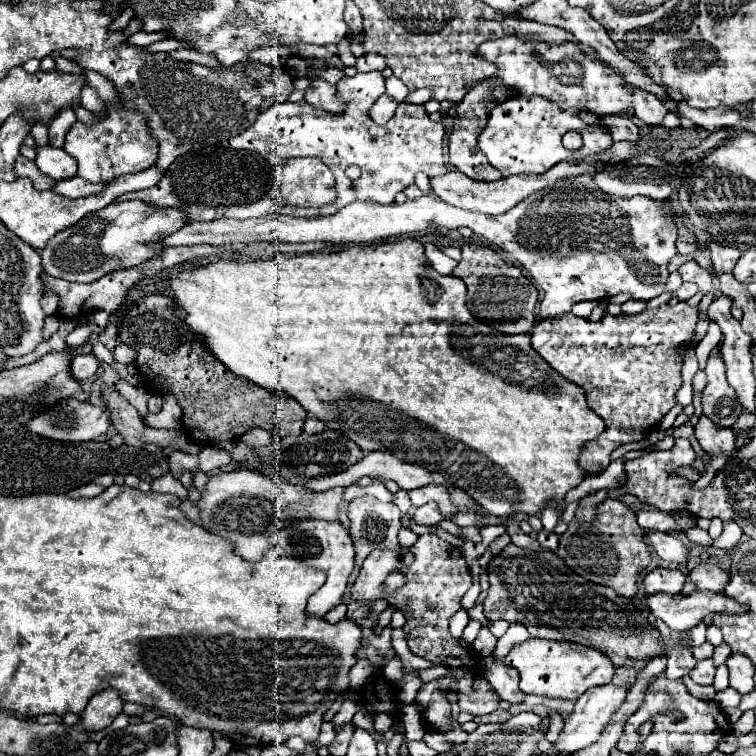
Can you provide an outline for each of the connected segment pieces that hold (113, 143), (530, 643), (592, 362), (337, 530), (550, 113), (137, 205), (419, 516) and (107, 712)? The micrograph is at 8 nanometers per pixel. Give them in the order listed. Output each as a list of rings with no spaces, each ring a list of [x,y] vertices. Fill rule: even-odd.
[[[120,101],[122,109],[110,109],[108,107],[108,117],[98,119],[92,127],[86,127],[84,123],[76,121],[70,133],[66,135],[64,151],[70,153],[78,161],[78,177],[90,181],[90,183],[110,183],[120,175],[126,173],[138,173],[154,165],[158,157],[158,141],[150,137],[146,131],[146,121],[144,115],[134,113],[124,107]]]
[[[528,639],[522,645],[514,645],[506,655],[504,663],[520,673],[520,689],[532,695],[572,699],[576,701],[584,691],[596,685],[606,685],[612,681],[616,667],[598,649],[582,647],[570,641],[548,641],[548,639]]]
[[[678,301],[676,305],[666,304],[656,309],[645,309],[635,315],[604,315],[596,323],[576,317],[574,313],[566,313],[542,319],[534,325],[532,347],[548,361],[552,369],[586,391],[590,409],[596,411],[608,425],[608,429],[596,441],[590,441],[582,449],[580,465],[584,469],[608,467],[610,453],[614,449],[626,443],[642,441],[654,429],[654,425],[658,425],[662,417],[676,405],[676,391],[682,385],[682,355],[678,353],[678,349],[690,343],[690,339],[694,337],[696,321],[698,309],[694,305],[688,305],[686,301]]]
[[[300,519],[296,523],[292,523],[286,529],[276,531],[270,537],[272,545],[282,545],[284,551],[298,561],[306,561],[308,565],[322,569],[328,577],[324,587],[320,587],[314,597],[308,599],[308,613],[310,615],[324,615],[326,611],[330,611],[334,605],[340,603],[342,593],[346,591],[346,581],[348,575],[354,569],[354,545],[352,545],[352,537],[350,533],[344,529],[344,525],[340,521],[322,521],[322,519]]]
[[[520,95],[500,103],[488,119],[486,129],[478,137],[478,147],[488,157],[488,161],[502,171],[504,177],[520,173],[546,173],[550,167],[564,159],[578,159],[578,155],[596,155],[612,145],[612,135],[598,125],[586,125],[580,119],[578,109],[560,109],[542,96]],[[570,129],[582,133],[584,147],[576,153],[566,151],[562,145],[562,135]]]
[[[116,201],[92,215],[86,215],[86,219],[68,227],[68,231],[54,235],[54,239],[50,239],[40,251],[42,269],[52,277],[90,283],[110,271],[130,269],[142,265],[144,261],[158,259],[164,251],[162,239],[180,231],[188,223],[188,213],[178,207],[162,209],[140,201]]]
[[[430,501],[430,503],[426,503],[424,507],[416,509],[414,521],[420,523],[420,525],[436,525],[436,523],[440,523],[440,521],[442,521],[442,515],[440,515],[440,511],[438,511],[438,505],[436,505],[434,501]]]
[[[102,691],[98,695],[94,695],[84,713],[80,715],[82,725],[86,731],[102,731],[106,727],[112,725],[112,721],[116,719],[118,713],[122,713],[122,699],[116,691]]]

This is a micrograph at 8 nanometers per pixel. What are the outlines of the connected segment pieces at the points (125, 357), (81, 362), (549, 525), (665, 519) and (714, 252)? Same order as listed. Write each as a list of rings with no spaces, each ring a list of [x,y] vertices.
[[[116,343],[116,349],[114,349],[114,359],[128,365],[128,363],[134,363],[136,359],[136,351],[130,347],[130,345],[124,345],[124,343]]]
[[[80,355],[80,357],[74,357],[72,359],[72,375],[78,379],[78,381],[86,381],[90,377],[94,377],[100,369],[100,359],[96,355]]]
[[[546,508],[541,515],[543,528],[546,529],[546,531],[553,531],[560,519],[560,515],[557,511],[552,511],[552,508]]]
[[[640,511],[636,514],[637,523],[640,523],[642,527],[646,529],[656,529],[656,531],[668,532],[683,531],[679,528],[669,514],[662,513],[660,511]]]
[[[710,243],[708,249],[710,249],[710,257],[714,261],[714,269],[718,273],[732,273],[734,263],[740,257],[740,249],[736,249],[736,247],[724,247],[720,243]]]

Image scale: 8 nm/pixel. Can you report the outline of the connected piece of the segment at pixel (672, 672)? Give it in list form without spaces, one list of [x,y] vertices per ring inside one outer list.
[[[676,643],[668,653],[668,667],[666,677],[668,679],[680,679],[688,675],[696,665],[696,659],[692,655],[692,649],[688,643]]]

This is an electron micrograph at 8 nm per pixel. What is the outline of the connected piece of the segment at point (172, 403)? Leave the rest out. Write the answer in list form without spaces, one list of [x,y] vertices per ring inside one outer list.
[[[165,392],[162,396],[164,404],[161,412],[156,417],[146,417],[144,421],[156,429],[182,429],[182,411],[176,403],[176,397],[170,392]]]

